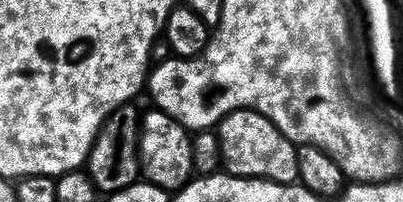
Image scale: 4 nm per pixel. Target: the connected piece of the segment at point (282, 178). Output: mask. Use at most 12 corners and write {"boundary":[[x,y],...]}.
{"boundary":[[238,110],[217,127],[235,178],[299,182],[298,149],[268,118]]}

